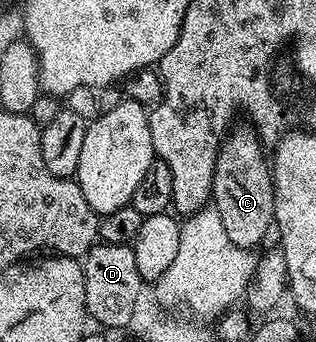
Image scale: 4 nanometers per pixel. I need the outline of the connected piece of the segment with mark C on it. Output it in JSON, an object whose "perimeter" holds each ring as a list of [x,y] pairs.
{"perimeter":[[[247,126],[234,132],[224,136],[219,146],[210,199],[217,214],[221,214],[221,226],[225,226],[229,239],[237,246],[255,250],[275,223],[275,183],[271,180],[268,153],[263,153],[263,141]]]}

